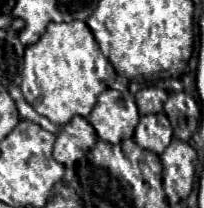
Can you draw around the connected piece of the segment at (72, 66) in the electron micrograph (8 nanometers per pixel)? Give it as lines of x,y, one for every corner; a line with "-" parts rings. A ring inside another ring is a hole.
84,21
50,23
38,43
26,47
22,69
24,99
54,125
66,125
74,115
88,117
98,95
112,87
116,73
102,55
90,27

